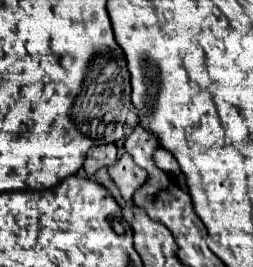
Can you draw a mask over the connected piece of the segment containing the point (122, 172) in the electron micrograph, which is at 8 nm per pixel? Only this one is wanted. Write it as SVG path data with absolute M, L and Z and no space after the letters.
M123 153L115 165L109 167L109 175L115 181L115 185L121 191L121 197L125 201L131 201L133 191L139 187L141 181L145 181L145 169L141 169L129 153Z

